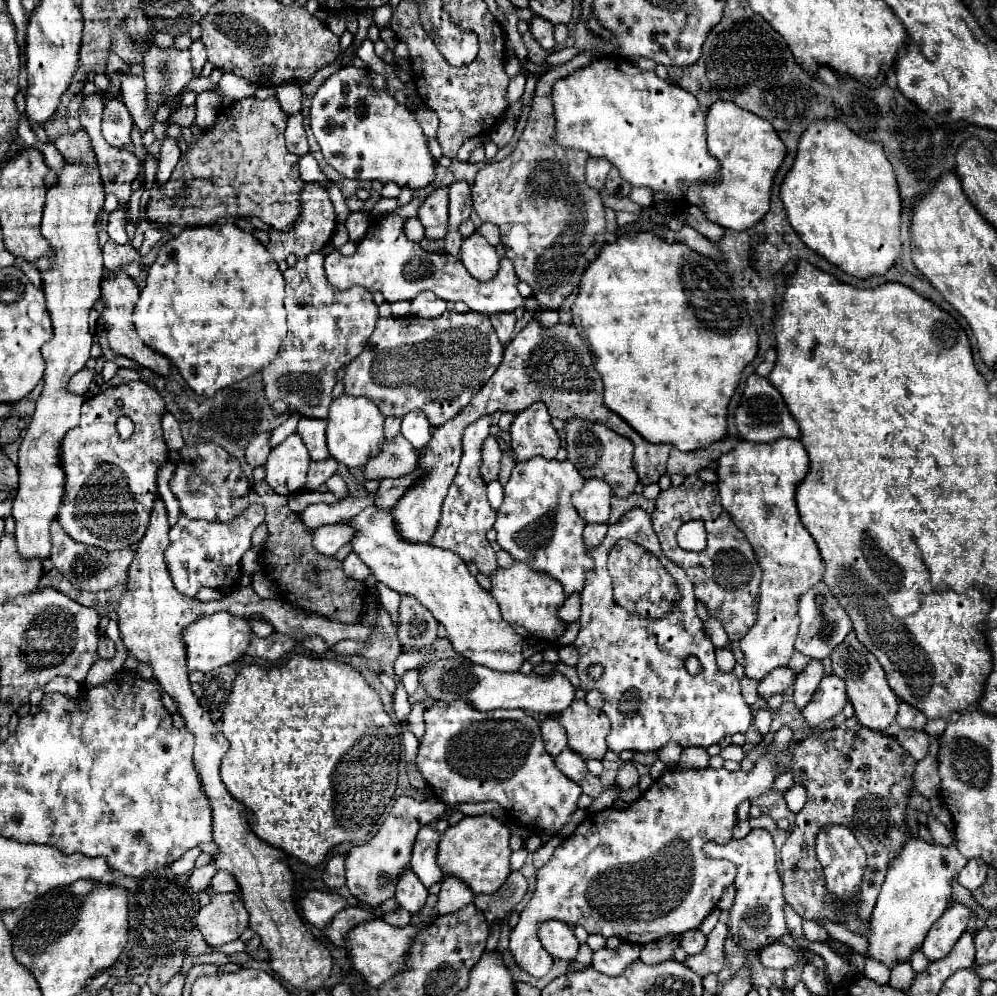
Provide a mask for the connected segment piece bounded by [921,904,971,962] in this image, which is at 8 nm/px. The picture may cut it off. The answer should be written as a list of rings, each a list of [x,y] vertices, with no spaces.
[[[951,904],[945,914],[939,918],[939,922],[933,924],[933,928],[929,930],[925,942],[923,942],[923,954],[935,962],[945,958],[951,948],[955,946],[955,942],[963,936],[963,932],[967,930],[967,922],[969,922],[971,914],[963,904]]]

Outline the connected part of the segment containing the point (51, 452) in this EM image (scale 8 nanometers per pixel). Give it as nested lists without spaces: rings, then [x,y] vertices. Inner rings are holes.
[[[65,162],[61,174],[57,176],[57,182],[49,188],[47,192],[47,202],[43,210],[43,222],[41,222],[41,232],[43,238],[47,238],[51,250],[53,250],[53,262],[51,260],[39,260],[37,270],[41,272],[43,278],[43,292],[47,300],[47,310],[53,320],[53,338],[41,348],[41,356],[45,360],[45,386],[41,396],[37,398],[37,408],[35,414],[31,416],[31,424],[27,428],[27,434],[19,446],[19,490],[13,500],[13,518],[15,518],[15,538],[17,538],[17,548],[23,558],[39,558],[47,560],[51,552],[51,536],[49,536],[49,526],[57,518],[57,510],[61,506],[61,496],[63,496],[63,486],[65,486],[65,474],[61,466],[61,442],[65,434],[79,424],[79,410],[85,400],[81,394],[73,394],[69,390],[69,380],[73,374],[85,368],[85,362],[91,358],[89,350],[93,344],[91,332],[89,332],[89,312],[93,304],[101,296],[101,278],[103,278],[103,256],[101,248],[97,242],[97,218],[99,212],[103,210],[105,202],[105,190],[101,182],[99,168],[87,166],[87,164],[75,164],[75,162]]]

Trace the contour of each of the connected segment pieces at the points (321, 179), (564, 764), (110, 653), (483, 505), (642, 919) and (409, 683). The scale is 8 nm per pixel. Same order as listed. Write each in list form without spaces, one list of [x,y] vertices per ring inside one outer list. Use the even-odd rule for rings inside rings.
[[[305,154],[303,158],[299,158],[299,170],[303,182],[319,182],[327,190],[327,176],[321,172],[321,168],[317,168],[317,160],[313,158],[313,154]]]
[[[565,748],[557,758],[555,758],[555,764],[557,768],[569,778],[569,780],[575,780],[575,782],[581,782],[587,774],[587,766],[585,766],[585,760],[579,758],[579,754],[575,754],[571,748]]]
[[[103,636],[103,638],[99,640],[97,654],[99,654],[101,658],[113,658],[113,656],[115,656],[115,644],[113,644],[113,640],[109,640],[109,638]]]
[[[491,416],[487,418],[479,418],[473,424],[469,424],[465,428],[465,436],[463,436],[463,458],[457,470],[457,476],[453,480],[453,484],[449,486],[449,492],[445,496],[443,502],[443,510],[441,510],[441,520],[439,520],[439,528],[431,540],[433,546],[437,548],[447,548],[455,554],[459,554],[463,560],[467,562],[475,562],[479,572],[483,574],[491,574],[497,570],[497,562],[495,562],[495,552],[489,546],[485,534],[487,530],[493,528],[497,512],[489,506],[487,502],[487,492],[485,492],[485,482],[481,480],[479,474],[479,460],[481,460],[481,446],[483,440],[489,436],[489,426],[491,426]]]
[[[781,728],[781,730],[775,734],[775,740],[773,740],[771,748],[767,750],[767,754],[755,764],[755,768],[753,768],[751,772],[743,772],[743,770],[739,770],[739,772],[729,772],[727,768],[721,768],[721,770],[713,770],[713,768],[705,768],[705,770],[685,770],[685,768],[681,768],[681,766],[675,764],[675,766],[669,766],[669,768],[653,782],[653,786],[651,786],[647,792],[643,792],[635,802],[631,802],[627,808],[623,808],[623,810],[621,810],[621,808],[605,808],[605,810],[601,810],[601,812],[591,812],[591,814],[577,826],[577,830],[575,830],[573,836],[561,840],[561,844],[555,848],[555,852],[553,852],[553,856],[549,858],[549,862],[545,862],[545,864],[537,870],[537,888],[535,888],[535,894],[533,894],[531,902],[527,904],[527,908],[523,910],[517,928],[511,932],[509,950],[511,950],[511,954],[513,954],[515,964],[517,964],[521,970],[525,970],[527,974],[533,972],[531,976],[535,976],[535,978],[543,978],[543,976],[551,970],[551,956],[543,950],[543,946],[541,946],[541,942],[539,942],[539,936],[537,936],[537,926],[539,926],[543,920],[551,920],[551,918],[559,918],[559,920],[563,918],[563,922],[569,924],[569,926],[583,924],[583,928],[585,928],[589,934],[601,934],[603,938],[617,936],[617,938],[621,938],[621,940],[625,940],[625,942],[629,942],[629,944],[639,944],[639,946],[643,946],[643,944],[647,944],[647,942],[655,942],[655,940],[665,938],[665,936],[679,936],[679,934],[683,934],[683,932],[687,932],[687,930],[697,930],[699,924],[703,922],[703,918],[711,912],[711,908],[715,908],[715,904],[717,904],[717,900],[721,898],[723,890],[725,890],[729,884],[733,884],[733,880],[735,880],[735,866],[733,866],[731,862],[727,862],[727,860],[711,860],[709,856],[705,856],[705,854],[701,852],[701,848],[703,848],[703,844],[707,844],[707,842],[717,842],[717,844],[729,842],[729,840],[731,840],[731,830],[733,830],[733,826],[737,823],[737,806],[739,806],[743,800],[753,800],[753,798],[757,798],[757,796],[763,796],[763,794],[769,794],[769,792],[771,792],[771,786],[773,786],[773,780],[775,780],[775,766],[777,766],[775,756],[777,756],[779,752],[783,752],[783,750],[791,744],[791,738],[793,738],[793,732],[791,732],[789,728]]]
[[[407,670],[405,676],[403,676],[403,686],[407,690],[409,696],[413,696],[417,692],[417,686],[419,686],[419,680],[417,680],[417,670]]]

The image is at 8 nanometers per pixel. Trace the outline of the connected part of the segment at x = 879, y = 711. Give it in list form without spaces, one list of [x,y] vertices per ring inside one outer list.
[[[851,632],[845,638],[845,642],[831,654],[831,660],[833,660],[833,672],[839,678],[843,678],[847,684],[847,696],[855,708],[855,718],[859,720],[859,724],[865,728],[877,730],[877,732],[885,732],[895,722],[899,700],[891,692],[887,678],[885,678],[885,670],[881,668],[877,658],[867,648],[863,648],[861,642]]]

